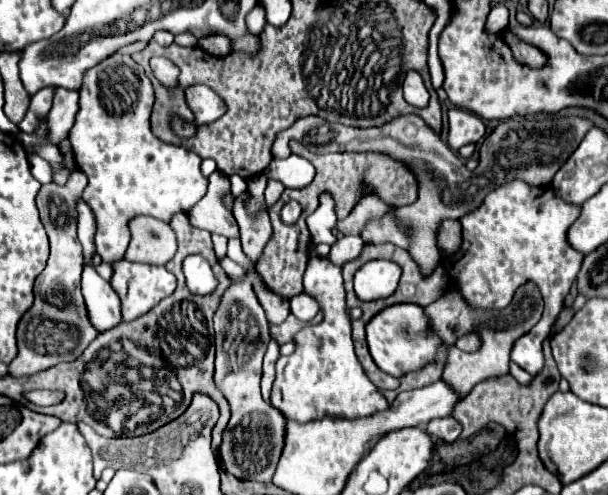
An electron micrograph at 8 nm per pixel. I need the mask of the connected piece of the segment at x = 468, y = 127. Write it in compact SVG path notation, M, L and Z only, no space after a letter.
M452 107L448 111L448 121L450 121L448 141L452 149L460 149L462 145L476 143L486 133L484 121L476 113L460 109L460 107Z

